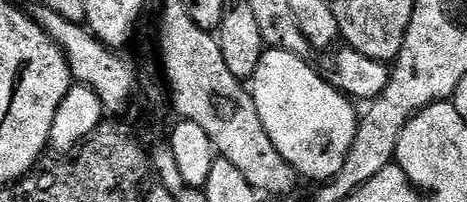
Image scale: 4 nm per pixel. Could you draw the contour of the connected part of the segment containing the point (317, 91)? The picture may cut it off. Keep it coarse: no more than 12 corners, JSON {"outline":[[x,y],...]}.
{"outline":[[290,51],[250,92],[282,159],[336,177],[358,109]]}

